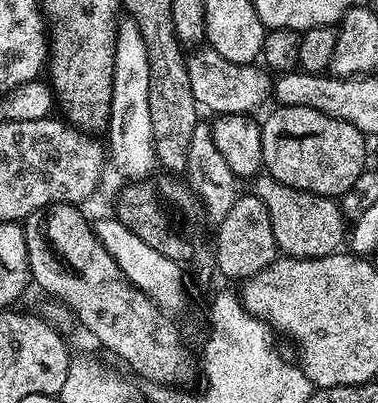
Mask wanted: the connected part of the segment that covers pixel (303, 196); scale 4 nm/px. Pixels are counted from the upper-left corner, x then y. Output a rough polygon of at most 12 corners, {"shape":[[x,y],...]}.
{"shape":[[263,171],[250,192],[269,211],[275,248],[324,257],[345,241],[334,197]]}

